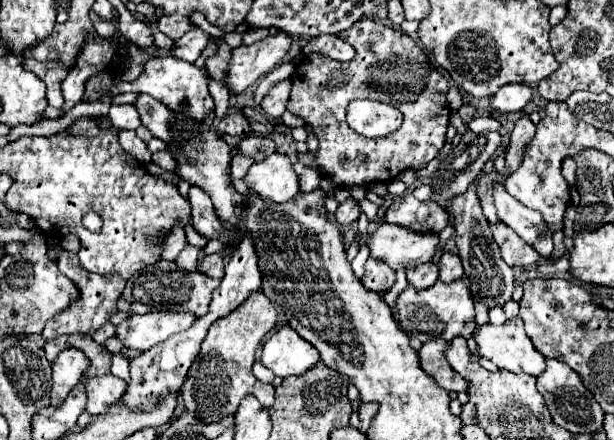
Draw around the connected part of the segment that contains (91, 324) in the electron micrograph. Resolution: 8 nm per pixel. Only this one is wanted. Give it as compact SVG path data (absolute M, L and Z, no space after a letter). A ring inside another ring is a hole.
M63 253L59 259L57 259L57 265L59 265L59 271L63 271L63 275L67 275L71 281L77 283L79 291L81 291L81 299L77 303L73 303L69 309L61 311L55 319L51 319L45 329L43 329L43 339L49 341L49 339L55 339L59 335L69 335L69 333L79 333L79 335L91 335L95 329L103 327L105 323L111 321L111 315L117 313L117 299L119 295L123 293L125 289L125 279L119 277L119 275L97 275L97 273L89 273L87 269L81 267L79 263L79 257L75 253Z

